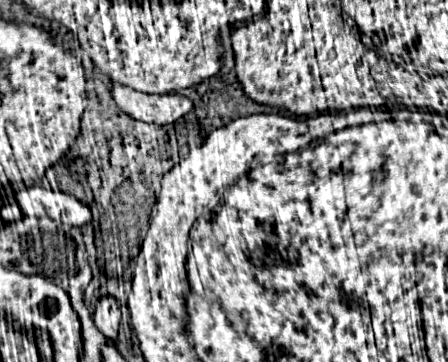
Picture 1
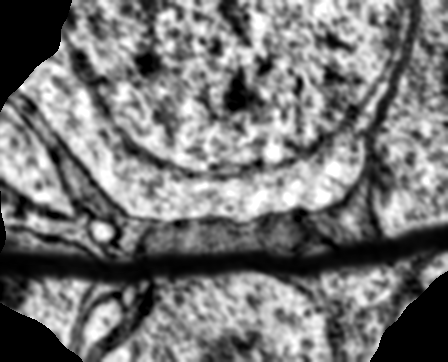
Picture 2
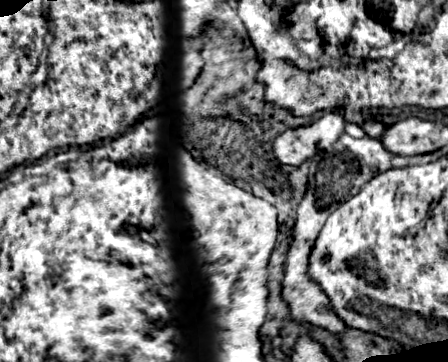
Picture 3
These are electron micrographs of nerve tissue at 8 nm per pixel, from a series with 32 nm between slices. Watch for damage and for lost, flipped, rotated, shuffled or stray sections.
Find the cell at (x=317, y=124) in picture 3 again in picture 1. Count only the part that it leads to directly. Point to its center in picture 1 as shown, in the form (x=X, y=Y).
(x=56, y=206)

